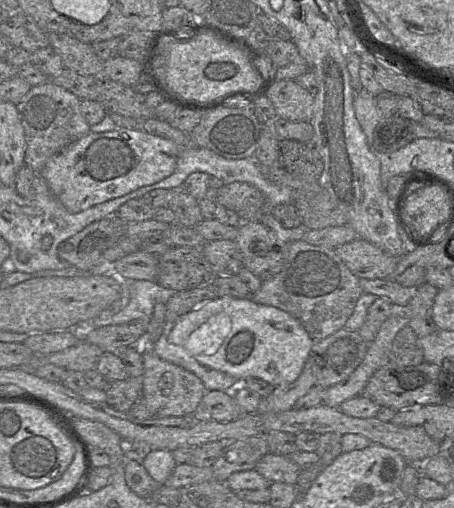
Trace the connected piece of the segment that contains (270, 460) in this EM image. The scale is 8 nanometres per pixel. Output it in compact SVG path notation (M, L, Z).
M268 452L258 461L254 470L270 483L282 482L295 485L301 468L288 456Z

